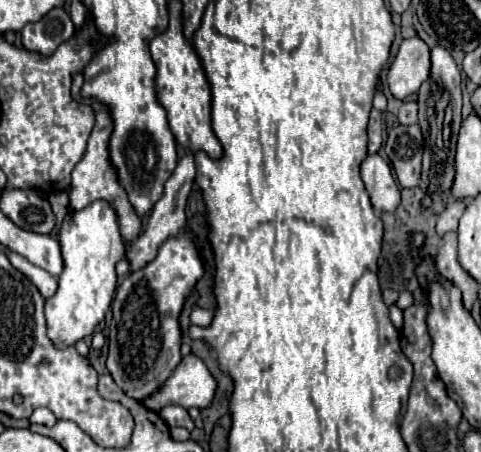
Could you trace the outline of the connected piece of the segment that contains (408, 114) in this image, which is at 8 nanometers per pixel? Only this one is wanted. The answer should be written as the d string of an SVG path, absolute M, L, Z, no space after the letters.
M405 100L399 108L399 122L401 124L415 124L417 122L417 102Z

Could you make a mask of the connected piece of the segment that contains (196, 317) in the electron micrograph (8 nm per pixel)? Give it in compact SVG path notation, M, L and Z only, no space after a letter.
M193 306L191 310L191 322L197 324L197 326L207 326L213 318L213 310L205 310L205 308L199 308L199 306Z

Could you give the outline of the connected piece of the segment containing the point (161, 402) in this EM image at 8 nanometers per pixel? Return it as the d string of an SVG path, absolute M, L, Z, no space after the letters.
M189 354L183 356L183 360L163 382L163 386L141 402L153 412L161 412L161 408L169 404L179 404L183 408L205 408L215 394L215 386L217 384L203 360L199 360L195 354Z

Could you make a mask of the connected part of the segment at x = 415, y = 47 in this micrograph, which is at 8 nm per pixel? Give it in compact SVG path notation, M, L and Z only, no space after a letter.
M419 36L403 40L387 74L391 94L399 100L415 94L421 88L421 84L429 78L429 70L431 70L429 46Z

